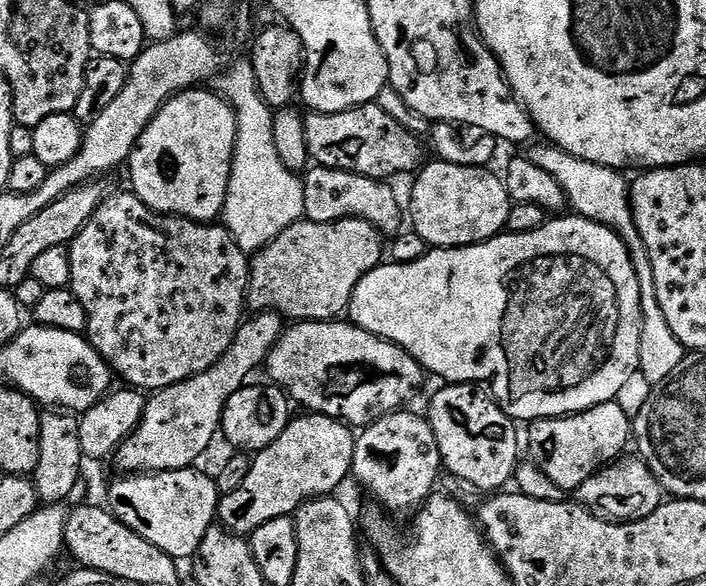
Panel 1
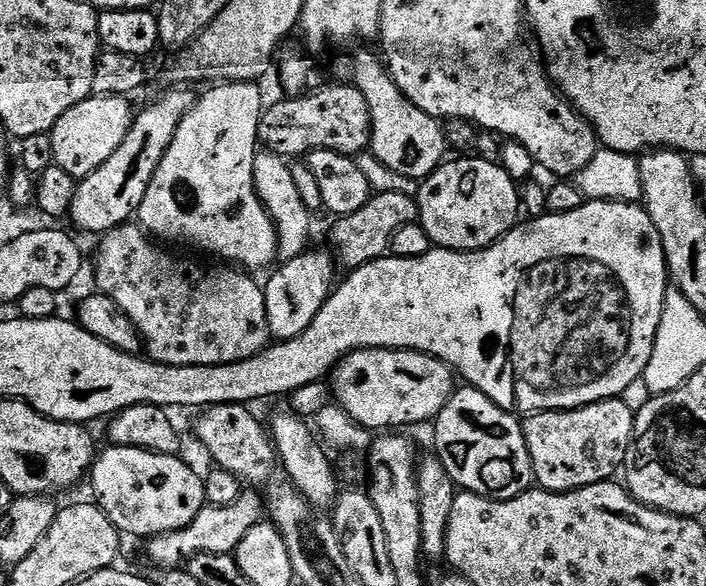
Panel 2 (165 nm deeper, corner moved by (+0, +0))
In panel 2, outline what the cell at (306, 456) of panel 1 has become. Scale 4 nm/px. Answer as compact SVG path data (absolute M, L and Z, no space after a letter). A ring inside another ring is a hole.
M241 491L238 502L234 502L229 508L206 506L187 528L179 528L178 531L170 532L167 536L151 537L147 541L149 562L157 564L160 570L176 570L193 556L227 556L235 553L242 538L246 538L252 527L265 519L266 504L261 493L259 496L256 492L259 491Z

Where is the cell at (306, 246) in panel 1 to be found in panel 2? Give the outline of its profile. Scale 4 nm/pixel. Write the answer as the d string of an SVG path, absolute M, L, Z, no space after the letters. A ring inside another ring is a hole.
M384 192L373 195L362 210L354 214L337 219L332 228L332 240L340 251L340 260L345 264L345 269L355 270L366 266L370 262L380 260L389 255L392 239L402 226L417 223L418 204L404 192Z

